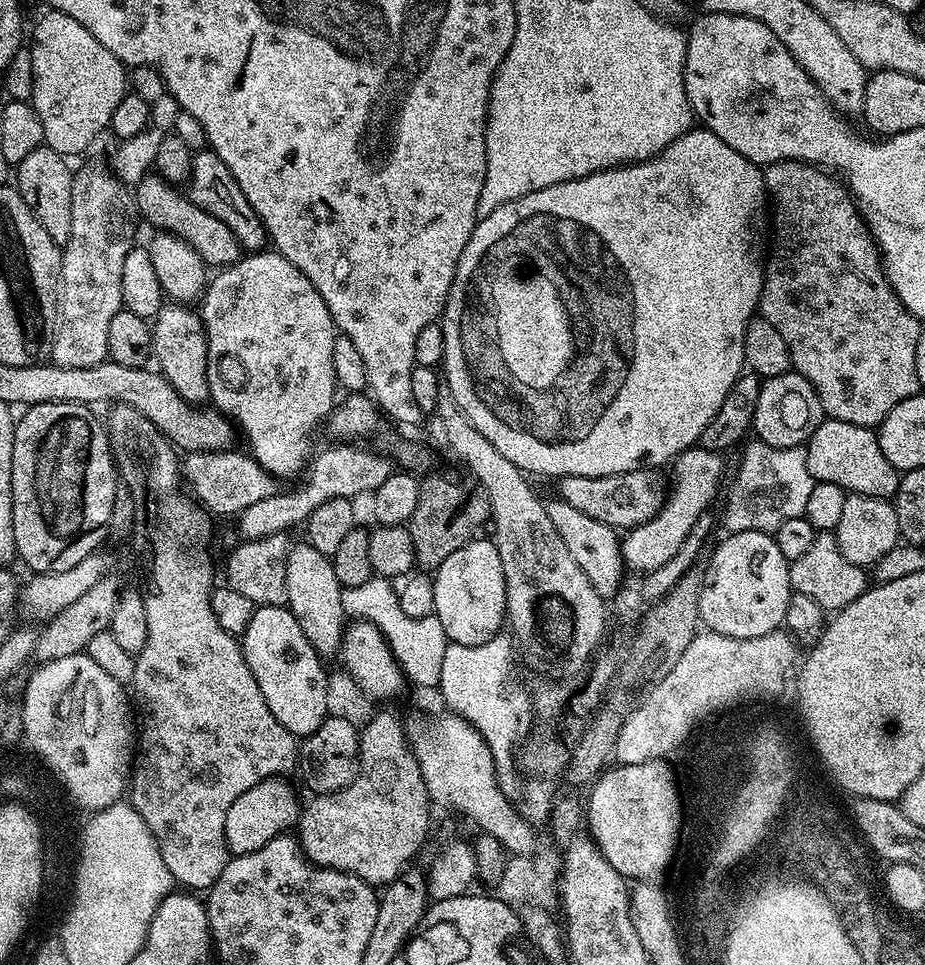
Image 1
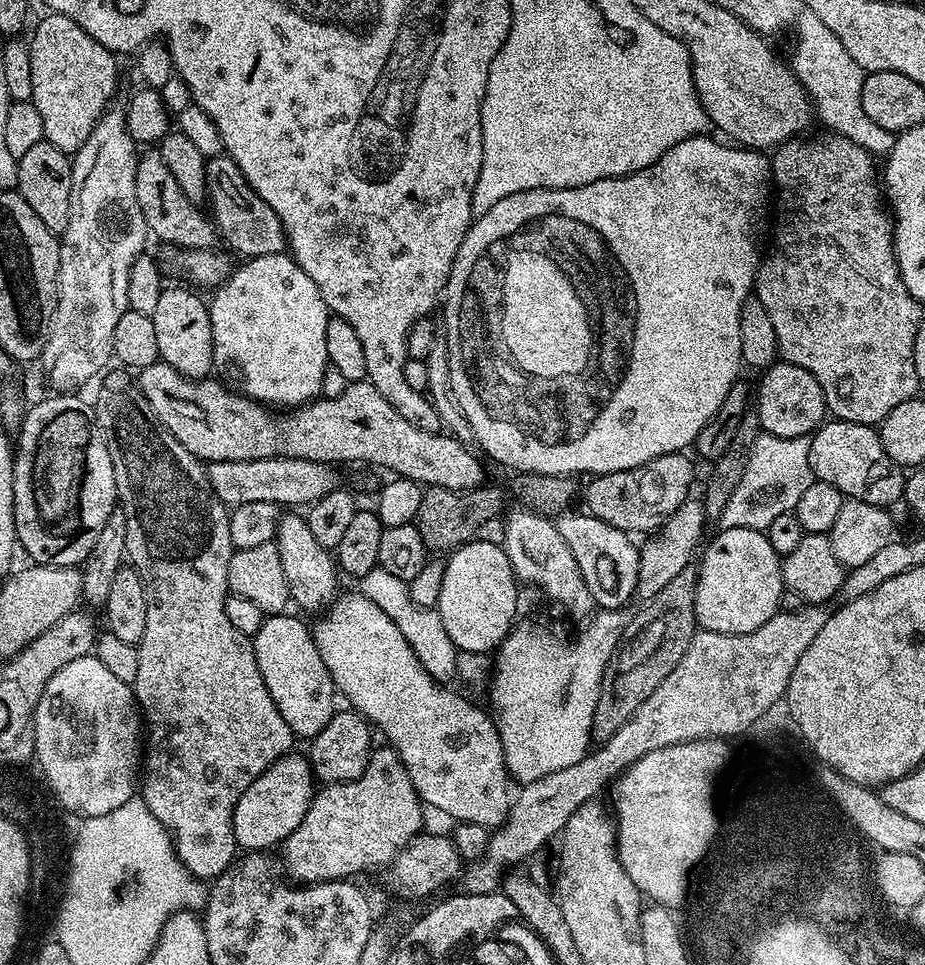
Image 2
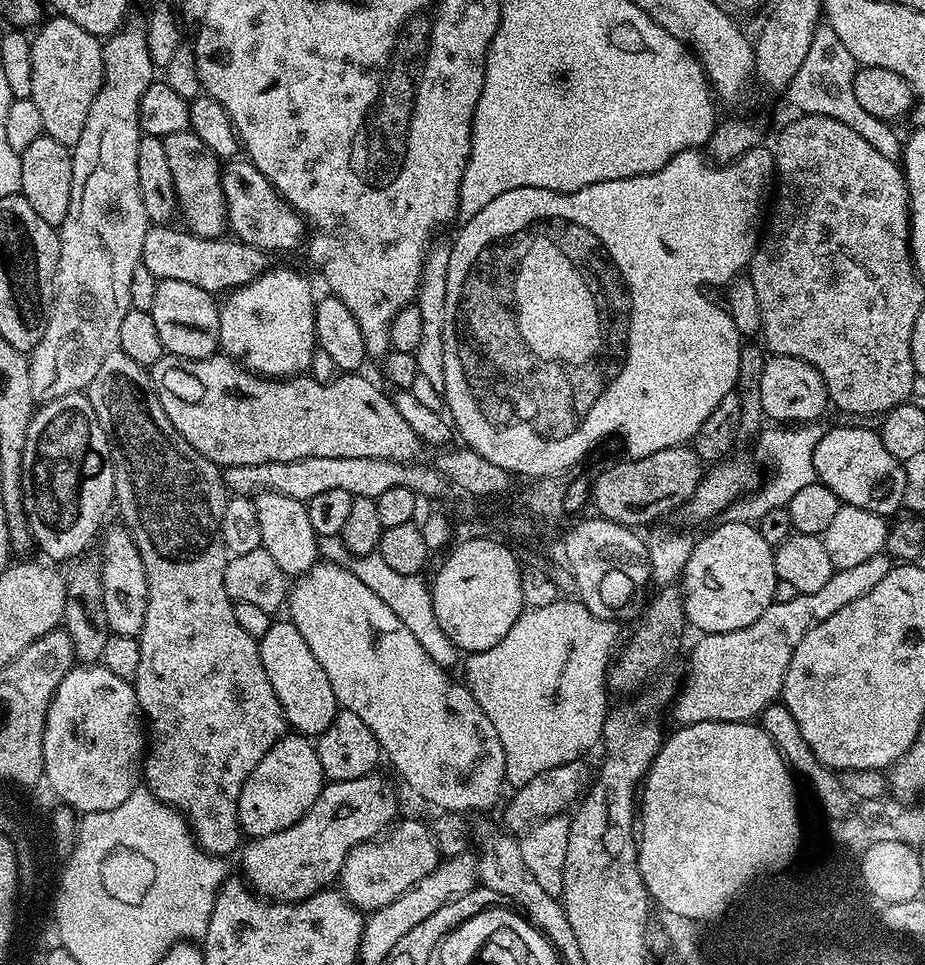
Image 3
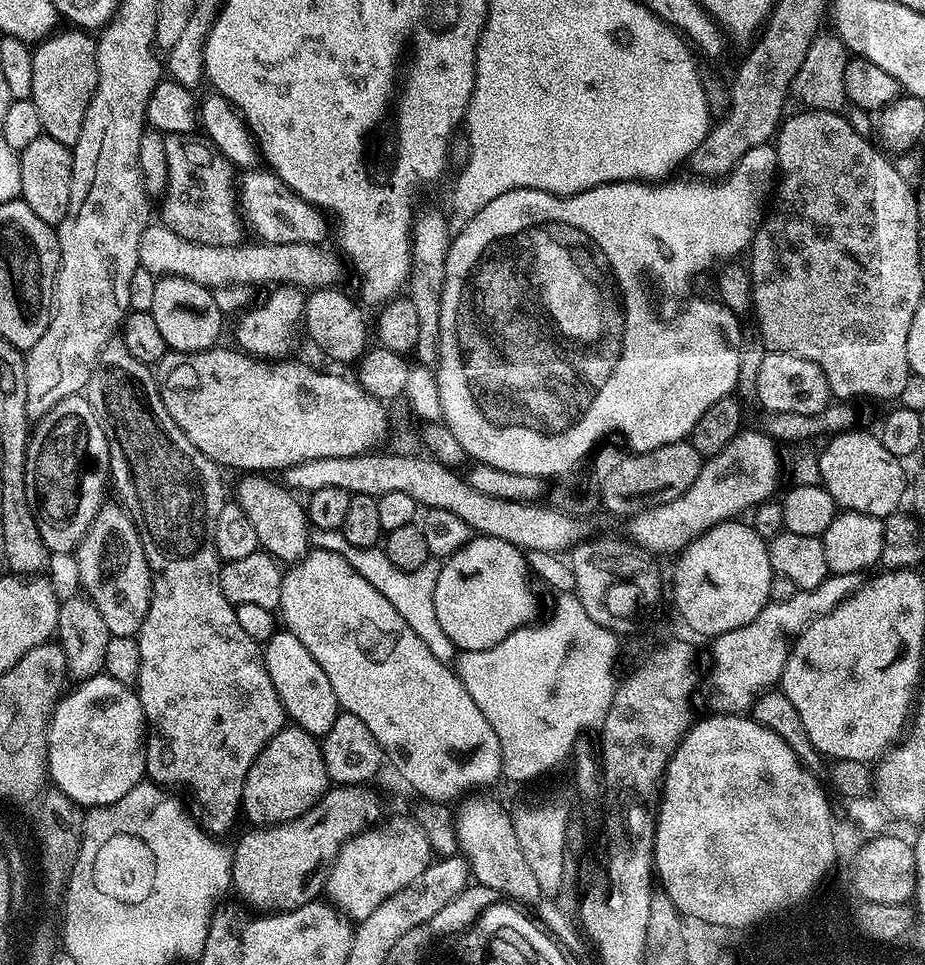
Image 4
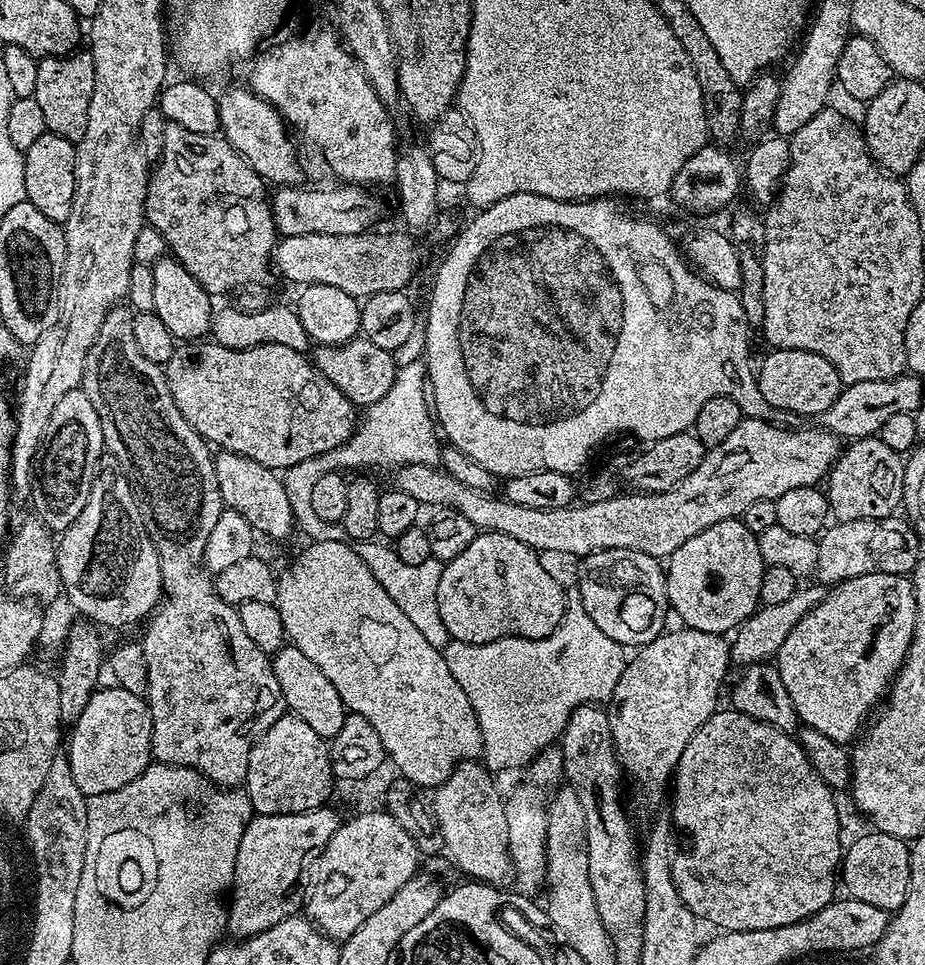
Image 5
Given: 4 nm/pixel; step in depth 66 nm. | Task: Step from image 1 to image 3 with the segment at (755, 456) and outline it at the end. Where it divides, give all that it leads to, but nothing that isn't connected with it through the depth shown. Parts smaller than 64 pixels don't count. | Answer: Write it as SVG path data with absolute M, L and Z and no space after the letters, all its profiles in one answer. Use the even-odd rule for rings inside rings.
M808 422L801 426L768 426L761 431L758 444L764 447L764 456L772 460L772 473L767 473L761 487L740 497L736 503L729 506L726 513L728 520L739 524L758 522L762 514L770 510L787 508L790 498L802 490L802 486L810 486L816 480L814 470L814 450L816 444L824 437L826 428L820 422Z

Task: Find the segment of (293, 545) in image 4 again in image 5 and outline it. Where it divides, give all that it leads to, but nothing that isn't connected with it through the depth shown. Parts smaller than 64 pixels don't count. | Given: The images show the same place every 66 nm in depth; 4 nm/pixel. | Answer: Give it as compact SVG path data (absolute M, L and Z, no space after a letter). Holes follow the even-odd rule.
M223 450L217 451L214 459L218 490L224 507L238 510L238 514L242 514L242 518L246 518L246 522L250 522L261 537L284 540L291 532L293 534L294 521L290 498L286 498L283 479L273 469L262 466L262 462L254 462L245 456Z

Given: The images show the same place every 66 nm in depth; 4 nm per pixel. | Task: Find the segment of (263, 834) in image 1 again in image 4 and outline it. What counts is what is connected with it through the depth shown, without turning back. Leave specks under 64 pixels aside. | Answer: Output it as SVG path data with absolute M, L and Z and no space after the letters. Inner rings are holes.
M295 726L281 728L250 766L244 783L242 812L249 825L267 826L296 820L325 799L330 787L324 749L317 737Z

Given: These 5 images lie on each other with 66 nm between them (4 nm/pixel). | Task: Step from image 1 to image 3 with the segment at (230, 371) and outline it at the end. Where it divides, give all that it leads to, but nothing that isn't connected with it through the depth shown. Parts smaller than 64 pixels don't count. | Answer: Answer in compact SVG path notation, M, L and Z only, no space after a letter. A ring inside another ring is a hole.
M284 268L281 272L269 270L251 280L249 284L243 284L242 287L227 293L226 299L220 304L220 348L223 355L232 357L233 360L244 365L249 372L257 373L265 378L287 378L290 376L299 376L309 371L308 367L312 364L312 355L317 355L318 345L316 342L316 327L314 326L314 314L316 313L316 300L312 296L312 288L308 285L308 280L304 276L299 276L296 272Z

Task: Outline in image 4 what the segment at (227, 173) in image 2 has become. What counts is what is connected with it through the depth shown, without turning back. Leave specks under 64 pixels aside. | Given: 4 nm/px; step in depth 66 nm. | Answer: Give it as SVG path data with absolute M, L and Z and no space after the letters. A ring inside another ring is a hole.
M272 170L266 172L248 172L238 182L238 200L243 213L252 222L253 228L260 234L265 244L282 242L302 242L320 244L320 231L324 228L325 213L319 207L295 192ZM248 214L248 216L247 216ZM324 215L324 216L323 216Z

